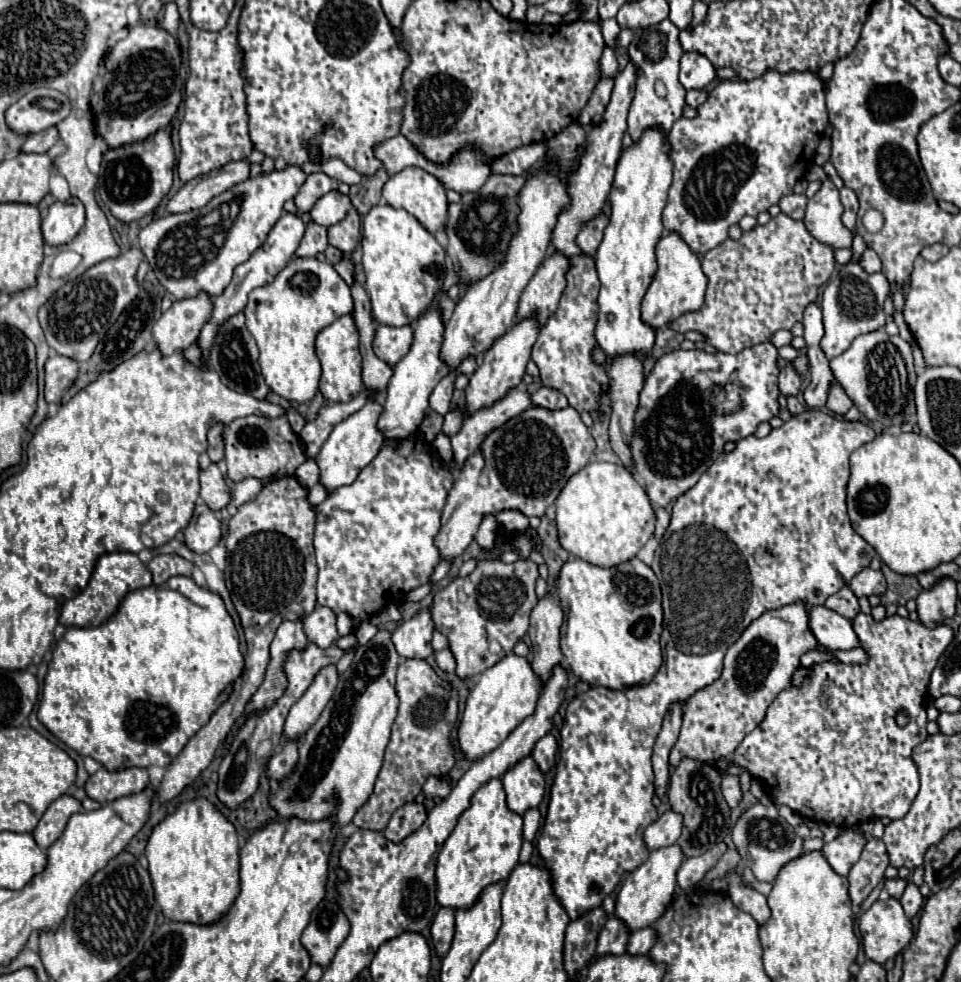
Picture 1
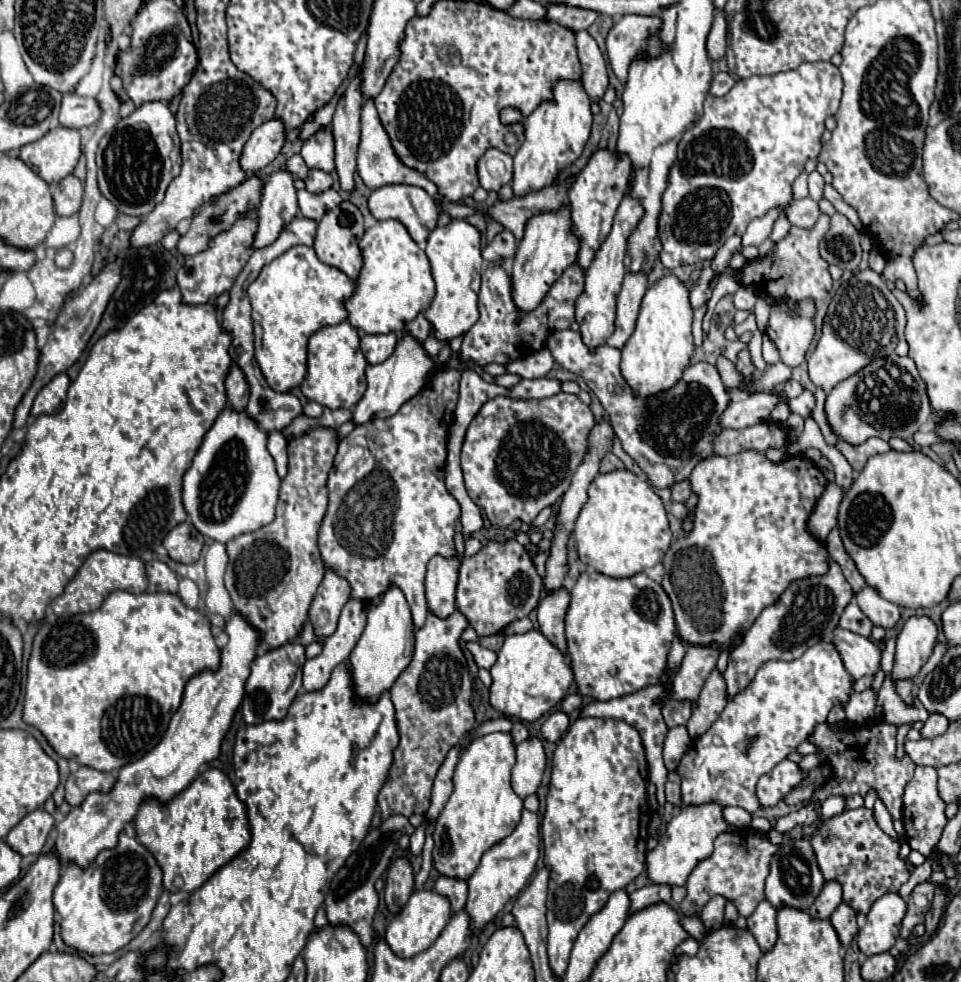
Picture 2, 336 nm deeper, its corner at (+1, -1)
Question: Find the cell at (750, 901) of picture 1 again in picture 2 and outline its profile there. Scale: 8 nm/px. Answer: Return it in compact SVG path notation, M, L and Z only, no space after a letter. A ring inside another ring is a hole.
M760 901L760 905L748 917L748 931L756 937L762 953L768 953L774 947L774 943L778 939L776 909L772 909L772 905L768 901Z

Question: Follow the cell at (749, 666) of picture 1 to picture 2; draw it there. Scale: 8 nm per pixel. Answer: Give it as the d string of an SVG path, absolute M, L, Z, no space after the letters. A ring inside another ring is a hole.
M828 561L828 571L824 575L812 575L796 579L788 589L778 597L774 605L764 609L754 625L744 633L744 641L738 649L730 653L724 679L728 683L728 697L732 699L740 689L748 687L748 681L756 675L756 669L772 659L792 661L804 653L804 649L816 645L820 639L830 639L838 627L838 619L844 607L852 599L852 589L844 579L836 561Z

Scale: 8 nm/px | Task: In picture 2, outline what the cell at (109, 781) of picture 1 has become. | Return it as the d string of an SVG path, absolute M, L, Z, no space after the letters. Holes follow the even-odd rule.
M80 767L76 773L70 773L66 781L66 801L76 807L92 791L108 791L116 781L114 773L100 773L92 767Z

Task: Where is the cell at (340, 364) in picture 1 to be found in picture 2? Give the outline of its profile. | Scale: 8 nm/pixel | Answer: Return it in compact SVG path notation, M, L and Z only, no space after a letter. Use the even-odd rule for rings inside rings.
M342 321L334 327L322 327L310 337L308 375L302 381L300 389L310 401L320 403L322 407L352 409L364 395L364 389L366 389L364 369L366 367L368 367L368 361L364 353L360 351L360 335L348 321Z

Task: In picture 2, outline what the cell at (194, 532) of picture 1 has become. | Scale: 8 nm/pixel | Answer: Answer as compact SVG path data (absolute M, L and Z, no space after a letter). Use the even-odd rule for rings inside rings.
M186 521L186 523L176 525L166 535L162 545L166 547L170 559L174 559L178 563L194 563L200 557L204 537L200 533L196 533L196 529L192 529L192 525Z

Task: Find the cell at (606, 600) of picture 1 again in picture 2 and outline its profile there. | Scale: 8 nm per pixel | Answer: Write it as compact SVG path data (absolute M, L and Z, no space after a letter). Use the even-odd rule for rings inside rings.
M586 571L578 577L570 593L572 601L566 613L566 637L578 691L596 701L610 701L656 685L666 669L666 657L676 631L672 603L662 585L652 581L646 573L636 573L628 579L612 579L598 571Z

